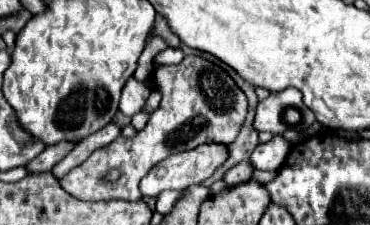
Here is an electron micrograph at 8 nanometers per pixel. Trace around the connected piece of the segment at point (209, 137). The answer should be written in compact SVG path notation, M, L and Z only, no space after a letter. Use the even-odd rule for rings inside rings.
M190 55L178 65L158 65L152 71L150 81L162 93L162 101L160 107L150 115L146 127L130 139L120 135L110 145L96 149L82 165L66 173L60 179L60 185L70 195L84 201L138 201L142 197L138 183L158 161L172 153L188 151L210 141L228 145L236 139L236 133L240 133L240 125L248 113L248 99L220 65L198 55ZM112 169L116 169L120 177L116 181L104 181L106 173Z

